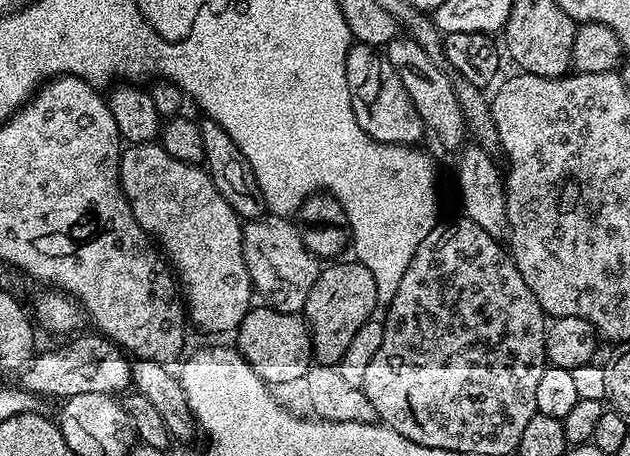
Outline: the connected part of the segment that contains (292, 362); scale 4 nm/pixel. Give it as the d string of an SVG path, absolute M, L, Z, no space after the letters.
M267 304L260 305L253 305L249 309L248 315L241 320L234 334L237 342L235 345L265 384L273 384L272 382L299 383L308 367L314 362L308 323L300 314L278 312Z

